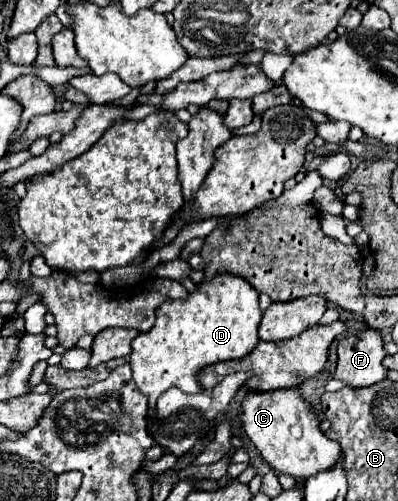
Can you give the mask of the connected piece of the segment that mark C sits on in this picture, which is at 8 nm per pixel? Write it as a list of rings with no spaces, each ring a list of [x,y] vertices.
[[[289,386],[287,390],[271,390],[271,392],[249,392],[241,404],[243,412],[243,430],[249,440],[261,452],[261,456],[269,462],[269,466],[277,472],[291,474],[293,478],[307,480],[311,474],[323,472],[333,466],[339,458],[341,446],[335,440],[329,440],[321,426],[319,416],[311,410],[311,402],[301,396],[299,386]]]

